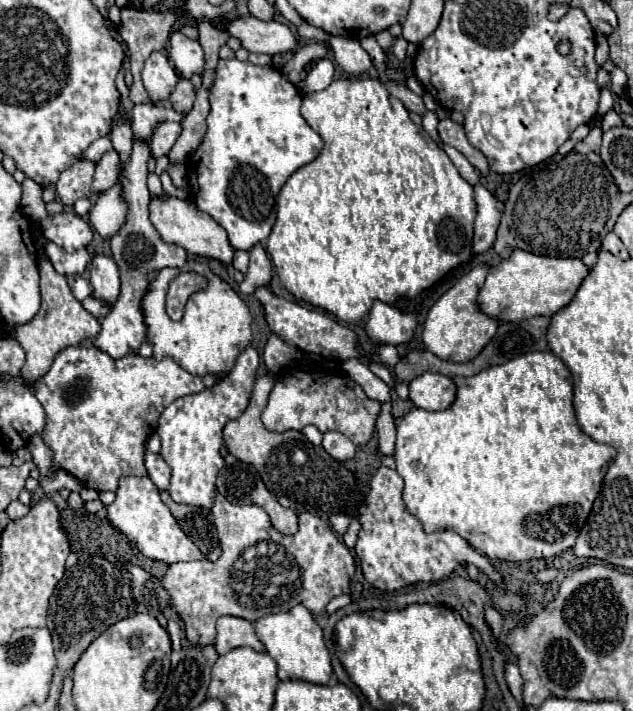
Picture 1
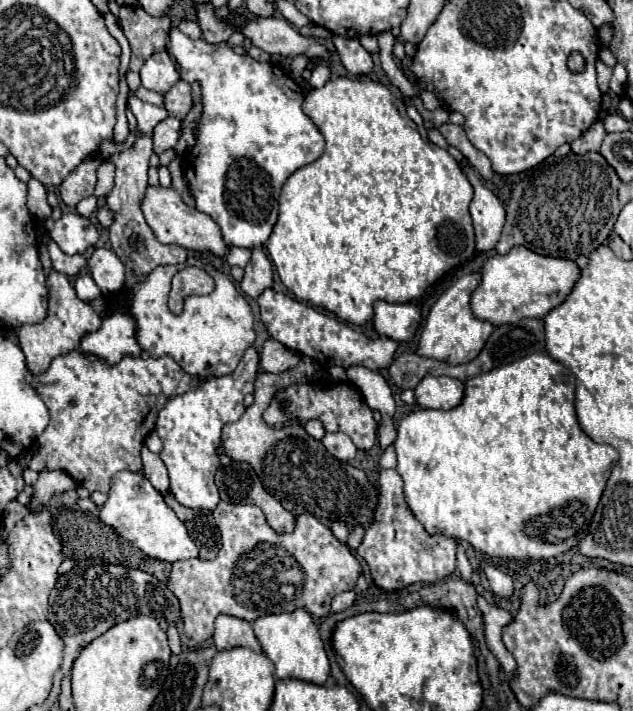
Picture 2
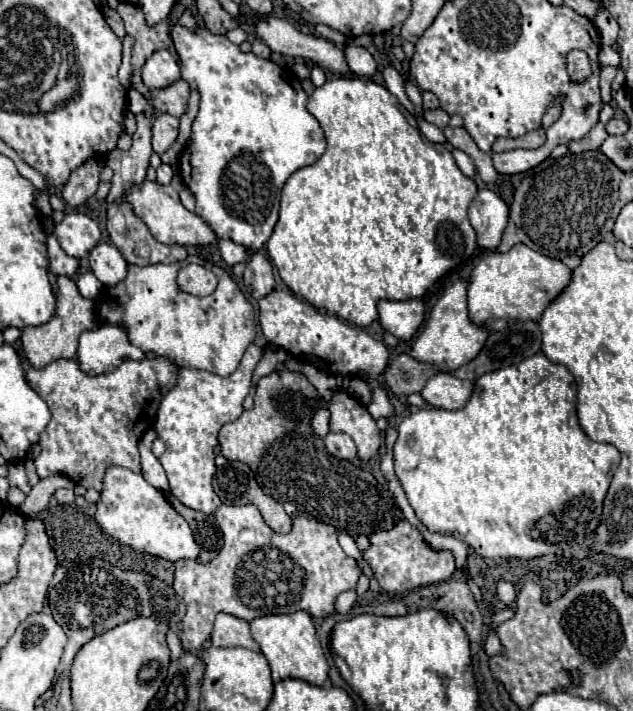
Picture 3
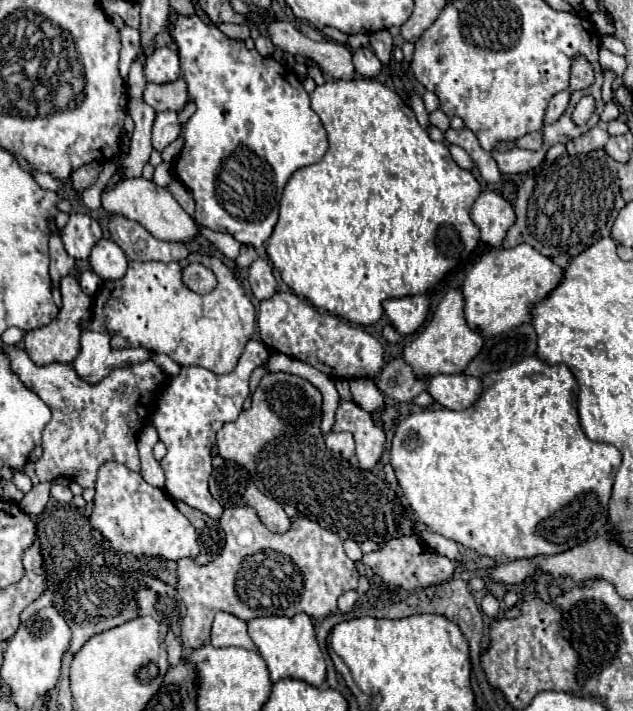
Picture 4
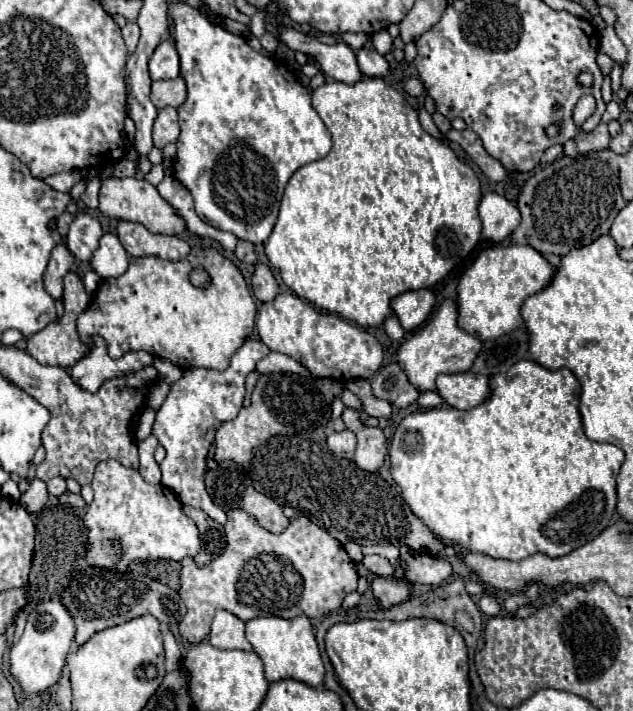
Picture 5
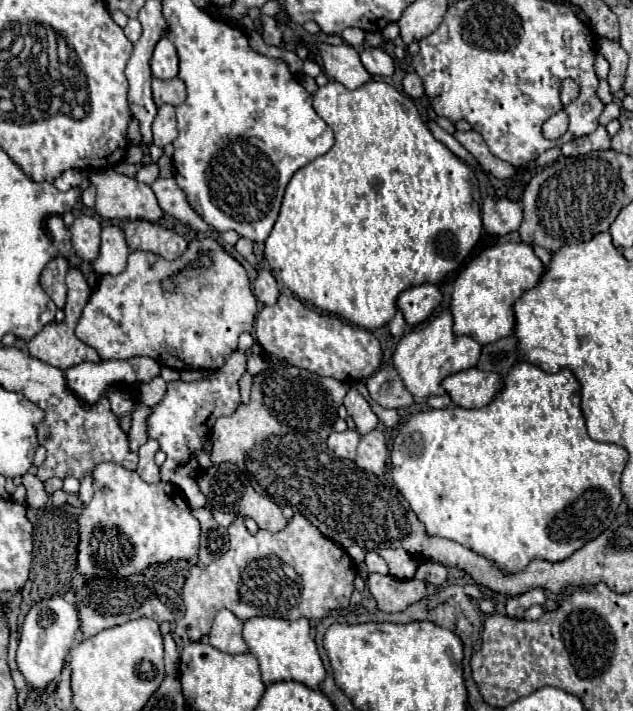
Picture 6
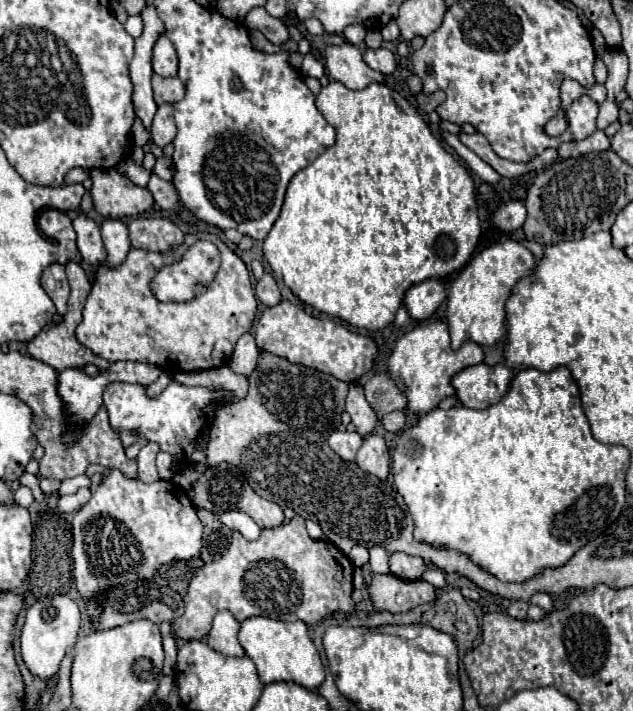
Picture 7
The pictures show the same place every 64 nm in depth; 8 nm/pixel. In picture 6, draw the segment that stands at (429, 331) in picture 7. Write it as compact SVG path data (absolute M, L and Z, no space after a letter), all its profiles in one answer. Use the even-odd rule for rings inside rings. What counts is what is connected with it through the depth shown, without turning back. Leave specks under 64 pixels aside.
M444 308L434 320L430 320L422 328L408 332L398 342L392 360L394 360L394 368L400 372L406 388L412 392L412 396L416 396L416 402L424 402L426 396L446 394L444 388L440 386L440 380L444 376L472 368L478 362L480 350L482 350L482 346L474 338L454 334L452 312L448 308Z

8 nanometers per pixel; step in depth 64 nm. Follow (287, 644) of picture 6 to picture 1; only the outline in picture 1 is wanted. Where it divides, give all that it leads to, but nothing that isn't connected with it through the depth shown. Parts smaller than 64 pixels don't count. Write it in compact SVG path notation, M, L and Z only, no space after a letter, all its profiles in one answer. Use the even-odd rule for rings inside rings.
M298 604L288 612L268 614L254 622L256 634L260 642L266 646L266 652L278 664L278 678L280 680L304 680L312 684L328 684L332 674L330 652L324 644L324 634L318 622L312 618L310 610Z

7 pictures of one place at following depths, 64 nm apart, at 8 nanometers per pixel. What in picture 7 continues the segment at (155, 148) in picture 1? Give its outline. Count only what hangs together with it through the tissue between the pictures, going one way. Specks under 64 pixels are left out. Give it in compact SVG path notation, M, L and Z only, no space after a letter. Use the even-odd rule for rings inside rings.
M160 104L158 112L154 116L150 134L152 134L152 142L160 148L164 148L166 144L170 144L176 138L176 124L174 124L174 106L172 104Z

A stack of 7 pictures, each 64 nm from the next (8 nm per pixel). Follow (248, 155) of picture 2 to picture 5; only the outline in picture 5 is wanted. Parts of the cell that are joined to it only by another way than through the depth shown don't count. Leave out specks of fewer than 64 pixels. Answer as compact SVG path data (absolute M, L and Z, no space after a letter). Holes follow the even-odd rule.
M170 4L168 12L174 18L174 42L180 54L180 74L188 86L188 98L178 108L180 136L176 140L178 154L174 158L174 176L194 196L196 214L202 222L218 230L232 232L238 240L264 244L276 224L280 198L290 176L300 166L328 154L332 146L328 130L310 106L310 92L302 86L297 75L290 72L285 62L254 52L242 36L234 36L222 26L212 24L188 4Z

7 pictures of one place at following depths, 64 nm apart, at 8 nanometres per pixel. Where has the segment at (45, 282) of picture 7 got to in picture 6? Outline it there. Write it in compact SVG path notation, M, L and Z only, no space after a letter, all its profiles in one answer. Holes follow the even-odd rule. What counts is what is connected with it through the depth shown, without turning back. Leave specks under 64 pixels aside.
M56 256L52 258L40 278L42 288L46 290L46 294L54 300L54 304L58 308L64 308L64 300L66 300L66 284L64 284L64 276L70 268L70 262L64 256Z

